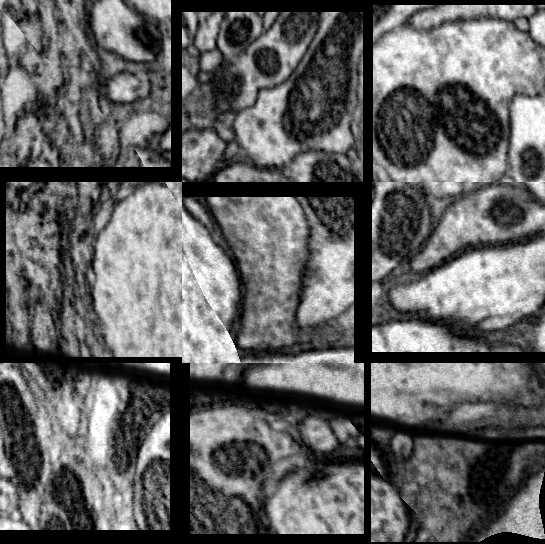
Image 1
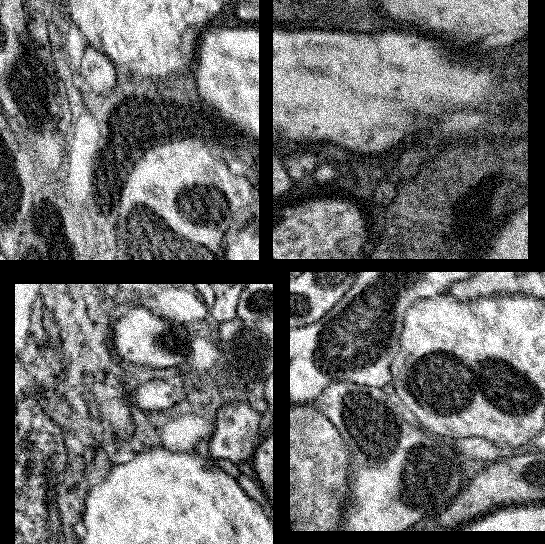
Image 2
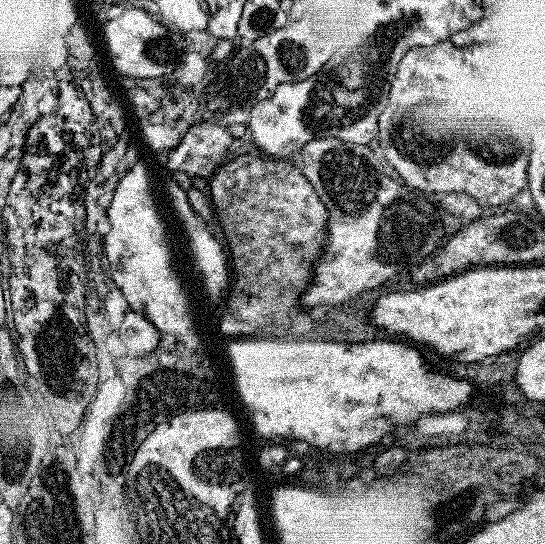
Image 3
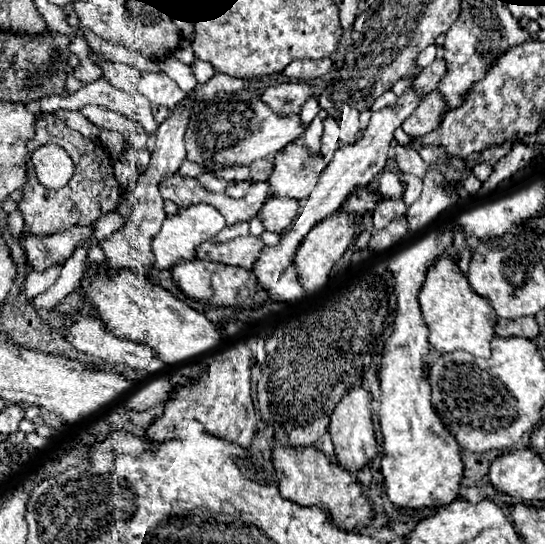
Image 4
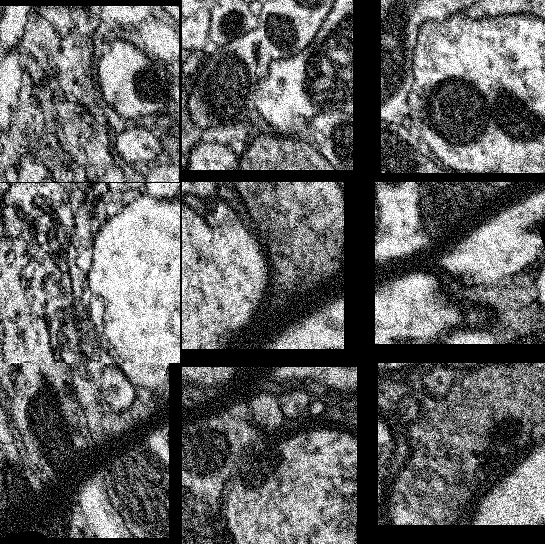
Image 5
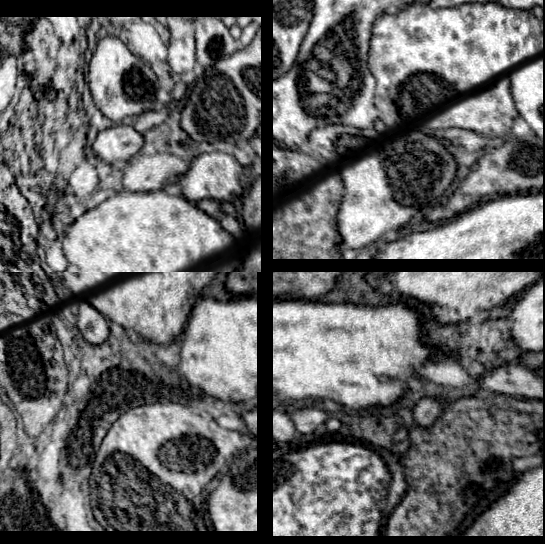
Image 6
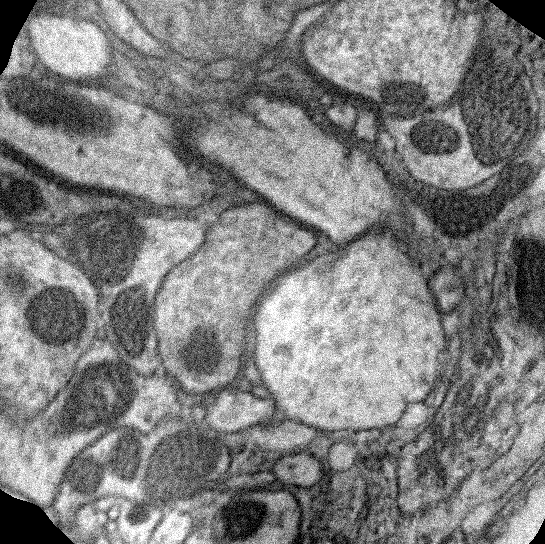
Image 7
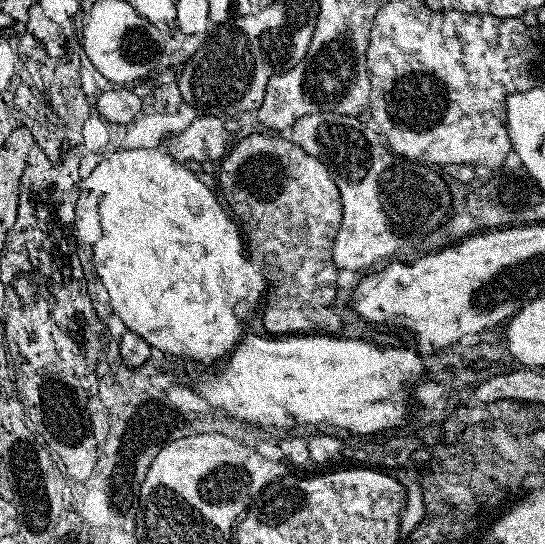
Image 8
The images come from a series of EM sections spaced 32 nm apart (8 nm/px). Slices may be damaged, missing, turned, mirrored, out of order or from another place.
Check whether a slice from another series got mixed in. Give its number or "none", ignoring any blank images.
4

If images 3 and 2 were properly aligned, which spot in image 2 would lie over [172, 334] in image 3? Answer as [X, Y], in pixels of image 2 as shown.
[125, 60]

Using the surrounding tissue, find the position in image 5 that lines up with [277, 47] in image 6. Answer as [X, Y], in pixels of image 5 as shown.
[296, 27]

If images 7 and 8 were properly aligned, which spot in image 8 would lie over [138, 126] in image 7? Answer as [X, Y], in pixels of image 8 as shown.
[456, 317]

